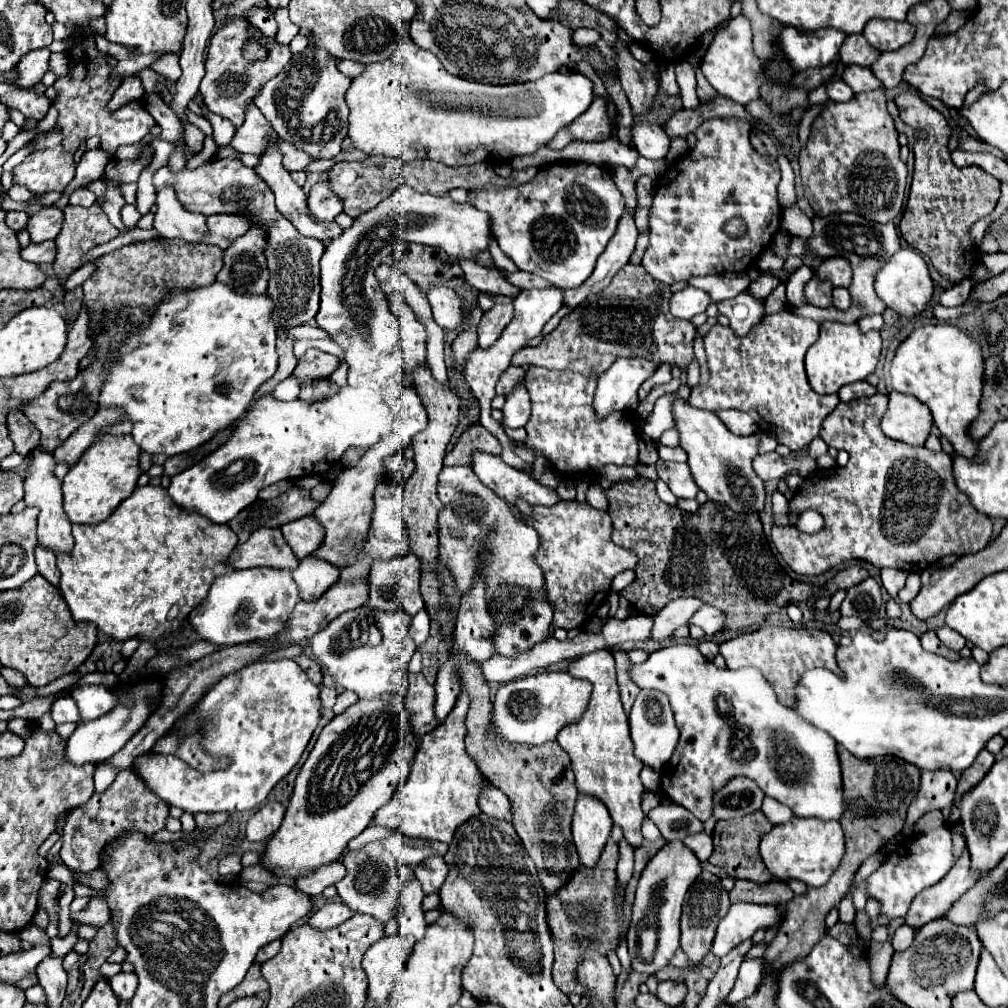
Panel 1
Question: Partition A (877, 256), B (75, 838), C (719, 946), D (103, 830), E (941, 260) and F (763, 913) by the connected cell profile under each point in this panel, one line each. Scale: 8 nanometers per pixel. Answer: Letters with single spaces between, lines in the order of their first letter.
A
B D
C F
E

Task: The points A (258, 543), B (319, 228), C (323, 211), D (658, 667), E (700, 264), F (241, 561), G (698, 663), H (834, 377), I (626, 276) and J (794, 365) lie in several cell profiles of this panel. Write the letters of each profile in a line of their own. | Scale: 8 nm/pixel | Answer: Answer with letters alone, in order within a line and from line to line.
A F
B
C
D G
E
H
I
J

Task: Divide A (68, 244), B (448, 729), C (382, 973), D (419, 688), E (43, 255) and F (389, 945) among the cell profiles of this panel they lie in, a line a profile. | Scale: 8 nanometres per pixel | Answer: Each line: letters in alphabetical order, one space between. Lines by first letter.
A
B
C F
D
E

